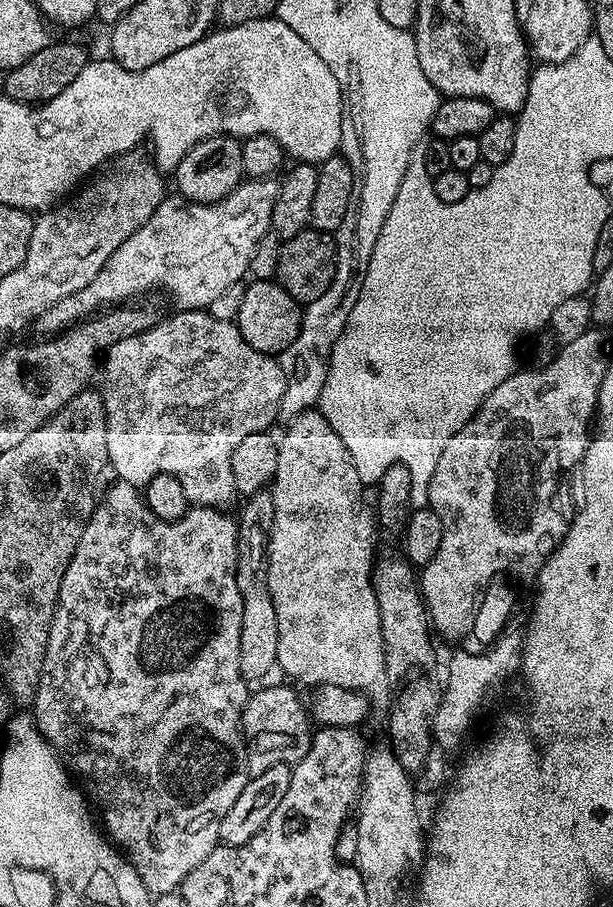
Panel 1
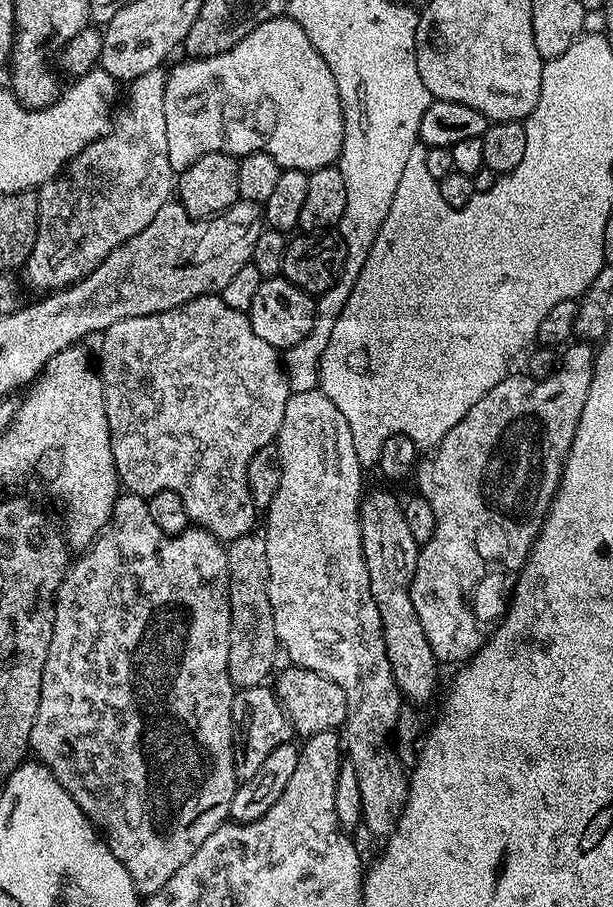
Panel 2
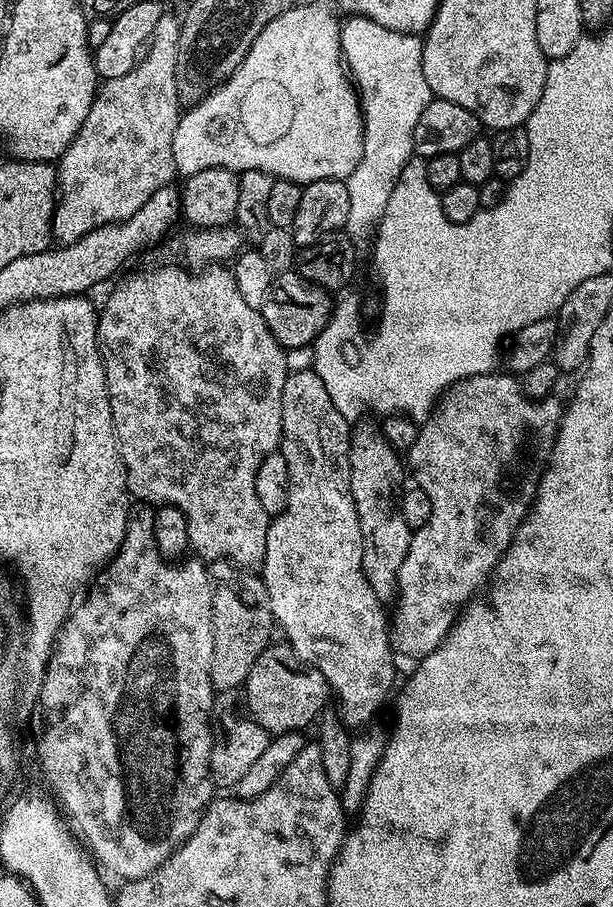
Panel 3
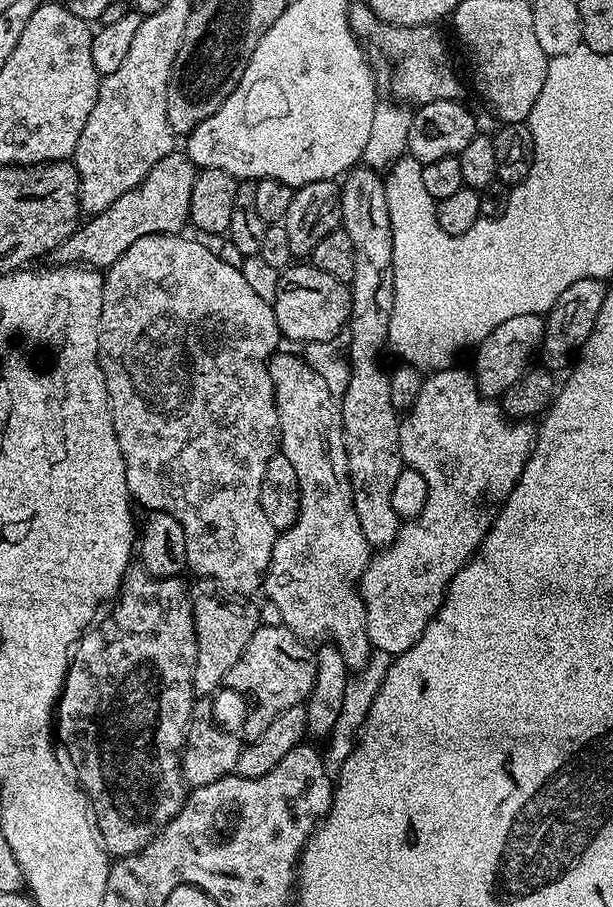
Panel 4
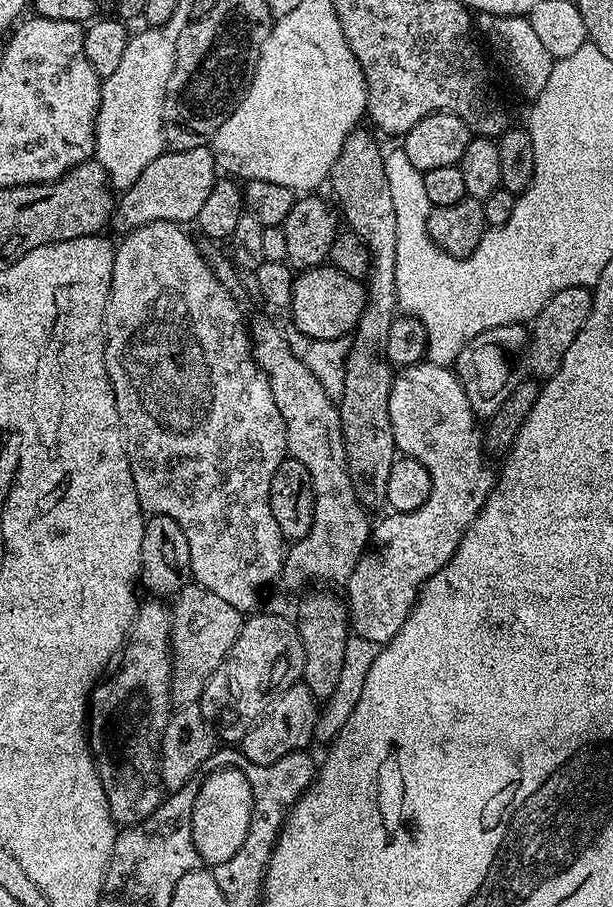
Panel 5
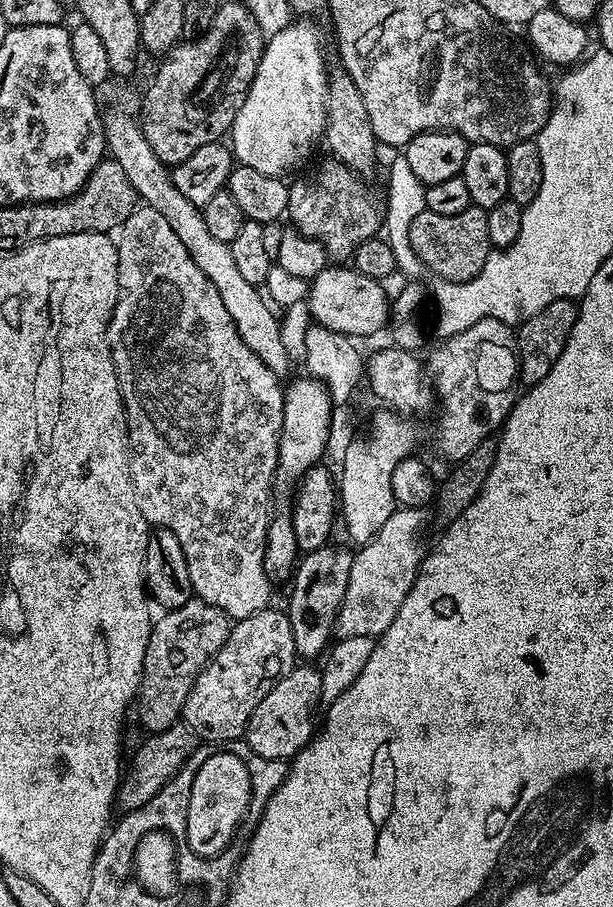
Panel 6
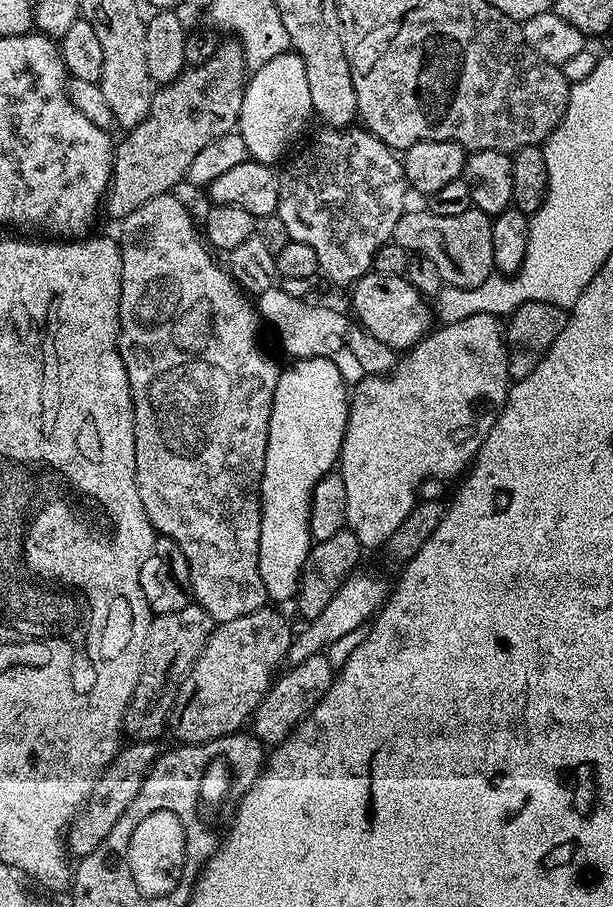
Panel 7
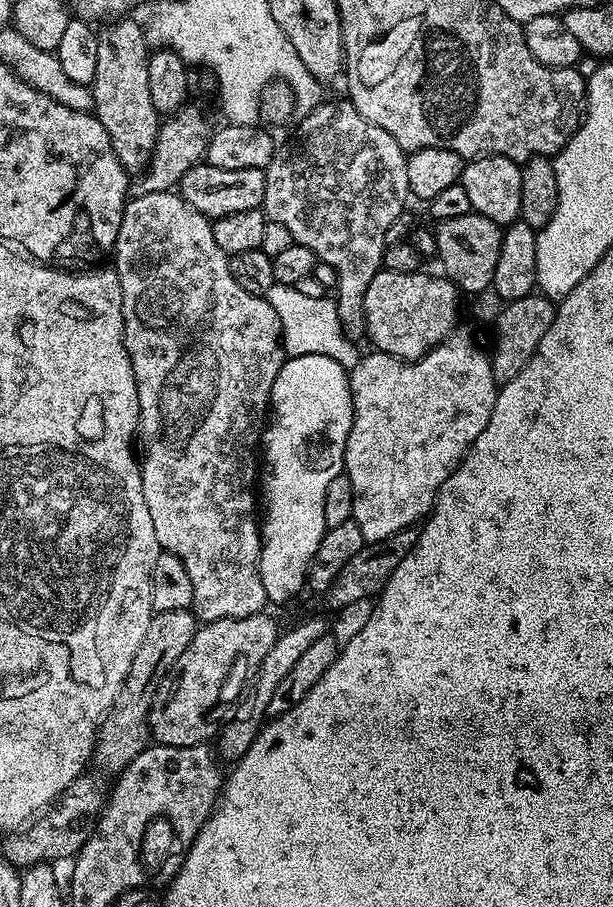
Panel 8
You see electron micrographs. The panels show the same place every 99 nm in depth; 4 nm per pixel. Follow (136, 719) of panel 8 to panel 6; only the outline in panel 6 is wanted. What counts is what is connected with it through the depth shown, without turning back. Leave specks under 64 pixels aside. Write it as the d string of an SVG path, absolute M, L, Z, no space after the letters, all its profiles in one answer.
M199 598L187 600L180 608L165 611L163 615L152 625L144 673L140 675L140 724L148 734L166 730L181 719L196 675L222 650L230 631L230 617Z

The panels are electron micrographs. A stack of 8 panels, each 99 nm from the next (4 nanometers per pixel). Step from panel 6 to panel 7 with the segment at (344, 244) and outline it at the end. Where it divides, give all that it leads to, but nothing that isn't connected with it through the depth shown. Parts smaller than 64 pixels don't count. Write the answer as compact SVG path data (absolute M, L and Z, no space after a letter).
M324 126L321 129L321 132L296 157L293 155L283 165L283 167L285 166L284 173L281 171L278 176L280 185L278 186L278 206L276 207L275 215L280 216L282 223L286 225L289 241L297 240L298 242L302 242L306 246L310 246L310 250L314 250L314 254L318 254L320 272L323 275L328 275L336 284L351 286L356 281L361 280L367 272L373 271L372 263L378 254L378 250L383 244L391 241L392 235L394 234L394 226L398 226L398 218L402 218L402 214L406 210L404 199L410 196L410 189L408 179L404 177L404 165L401 157L393 149L389 148L388 145L383 144L375 134L360 126L349 126L347 128Z

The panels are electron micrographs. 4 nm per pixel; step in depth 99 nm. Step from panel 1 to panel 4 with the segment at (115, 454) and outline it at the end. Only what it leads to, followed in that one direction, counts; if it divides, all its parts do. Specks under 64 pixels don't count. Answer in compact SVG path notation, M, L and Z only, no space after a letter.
M170 232L140 236L138 242L134 242L134 246L126 246L123 254L107 269L100 319L100 369L104 372L108 400L112 403L112 421L118 446L126 462L126 482L133 501L152 512L165 512L178 518L186 534L186 562L191 571L196 571L198 575L240 596L248 596L251 592L261 591L278 535L278 529L270 522L270 518L266 518L266 510L262 510L260 495L266 466L270 458L277 455L280 446L280 423L274 386L268 373L268 361L281 347L282 337L275 307L254 294L253 287L246 282L236 264L227 264L218 253L211 252L203 244L203 239L200 240L191 240L188 234Z

